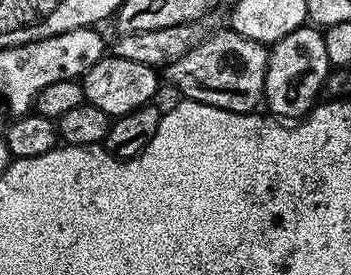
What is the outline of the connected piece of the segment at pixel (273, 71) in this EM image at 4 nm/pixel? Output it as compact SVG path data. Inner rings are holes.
M314 25L292 29L288 37L280 37L269 48L268 69L264 77L264 107L271 116L282 121L298 121L310 114L319 102L332 66L325 48L323 32Z

